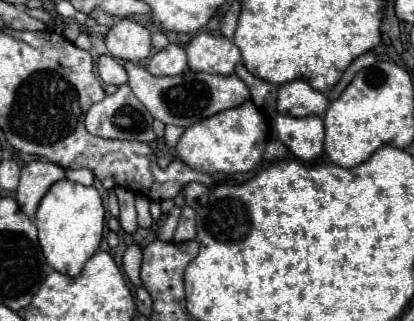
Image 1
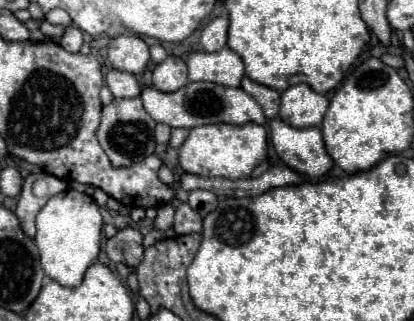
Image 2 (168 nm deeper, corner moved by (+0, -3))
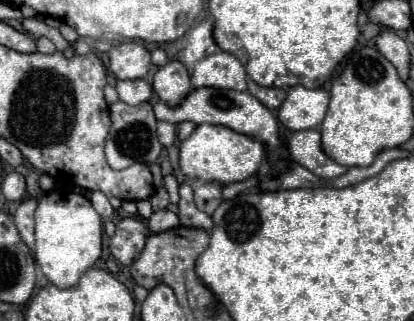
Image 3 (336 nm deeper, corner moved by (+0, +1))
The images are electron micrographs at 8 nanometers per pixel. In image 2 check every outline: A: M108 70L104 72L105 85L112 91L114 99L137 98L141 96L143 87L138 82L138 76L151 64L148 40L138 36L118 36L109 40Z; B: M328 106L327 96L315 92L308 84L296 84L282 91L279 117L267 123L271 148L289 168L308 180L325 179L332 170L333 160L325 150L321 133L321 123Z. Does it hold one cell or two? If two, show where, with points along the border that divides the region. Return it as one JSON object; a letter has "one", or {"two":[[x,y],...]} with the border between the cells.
{"A":{"two":[[110,67],[134,73],[137,76]]},"B":{"two":[[278,118],[295,127],[320,127]]}}

